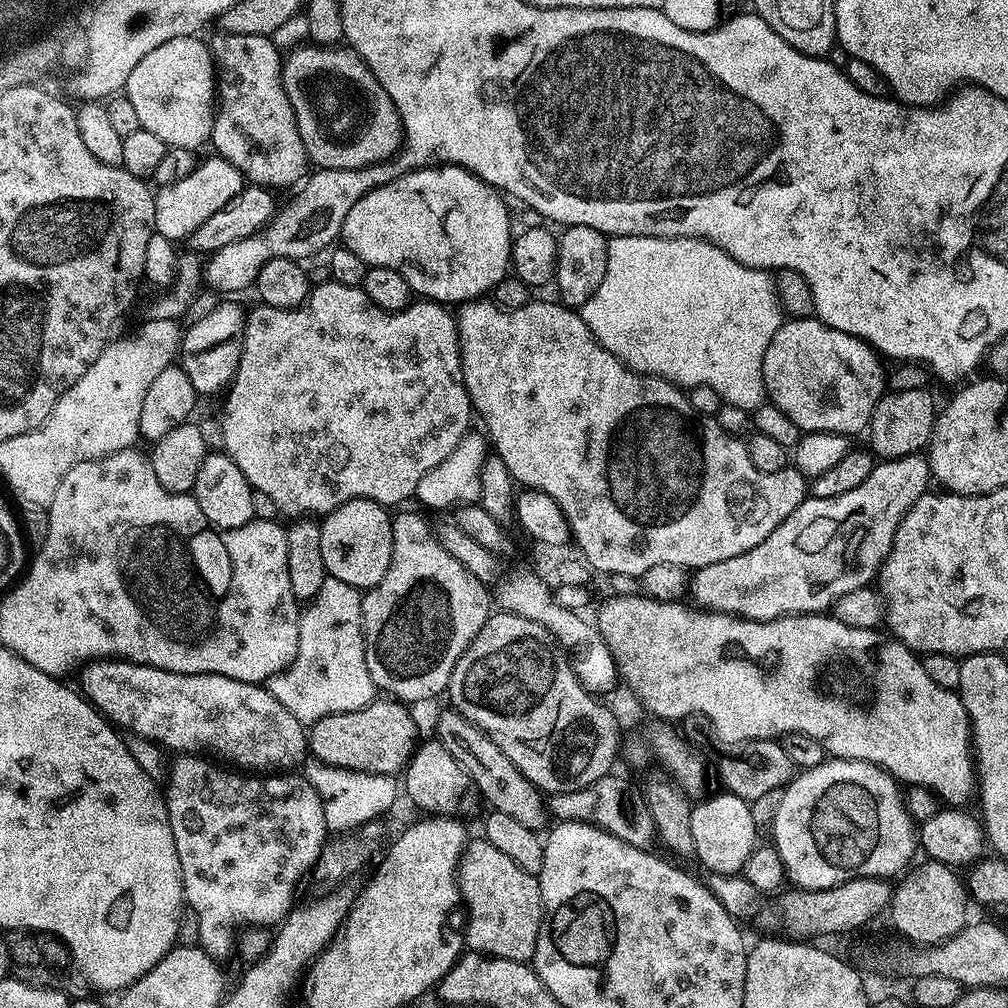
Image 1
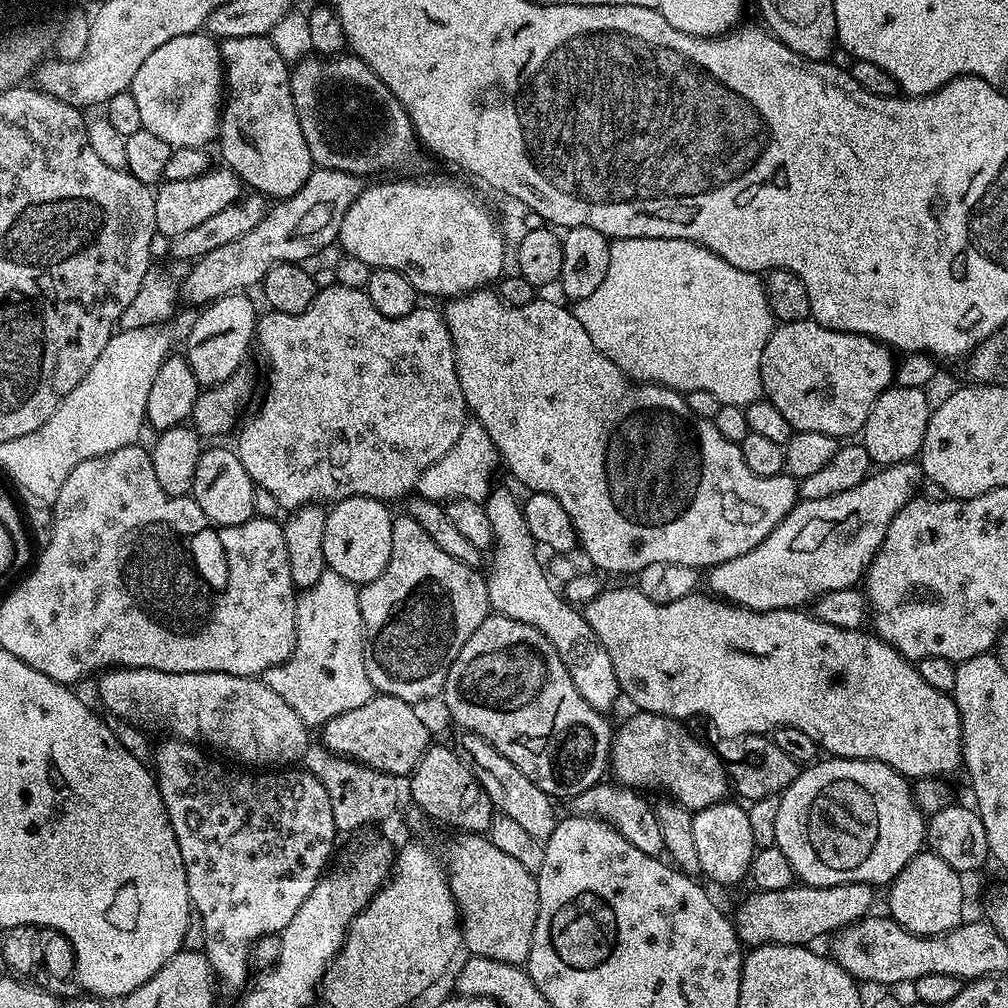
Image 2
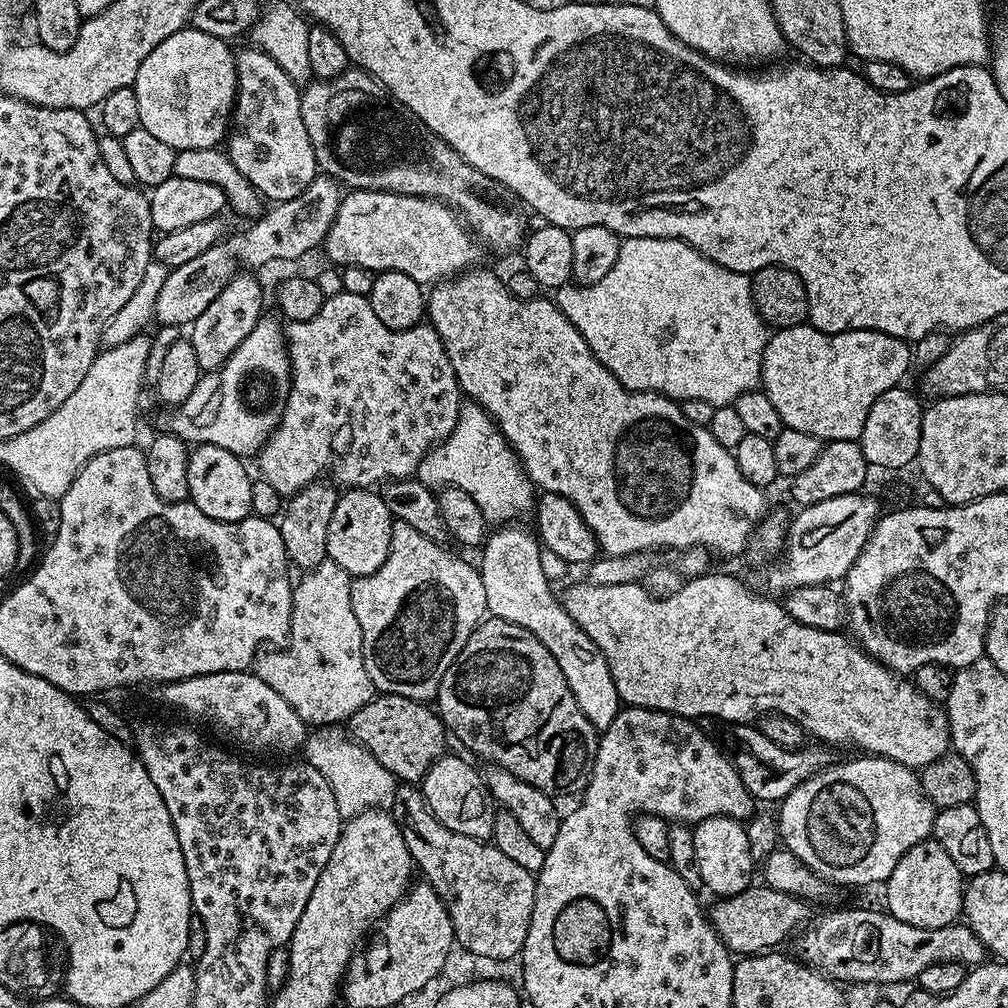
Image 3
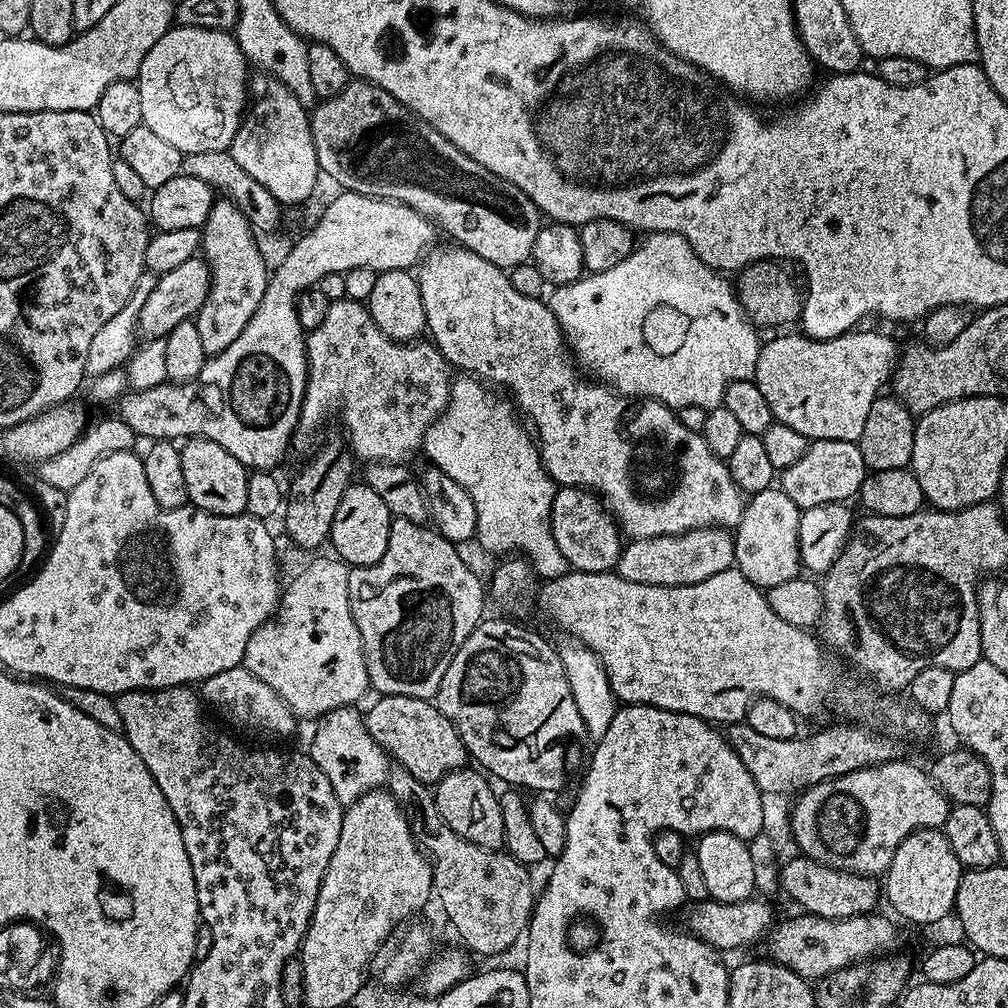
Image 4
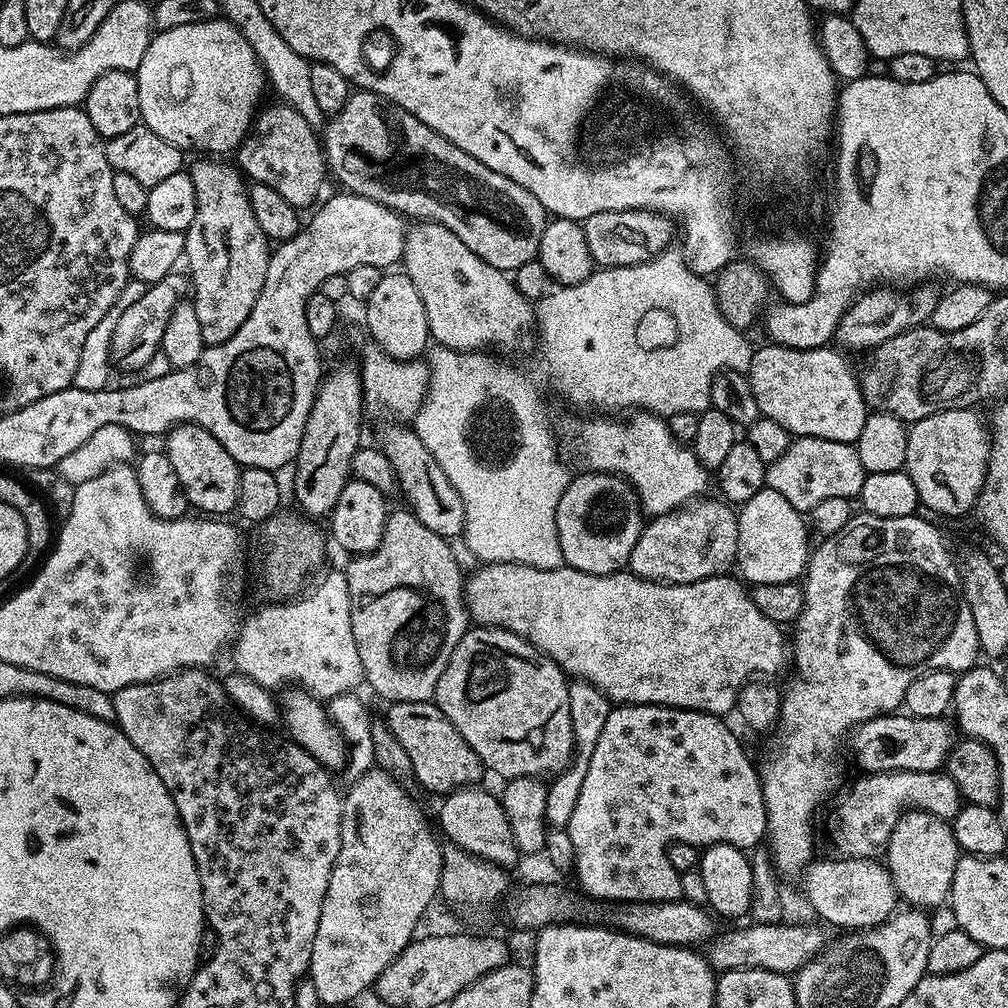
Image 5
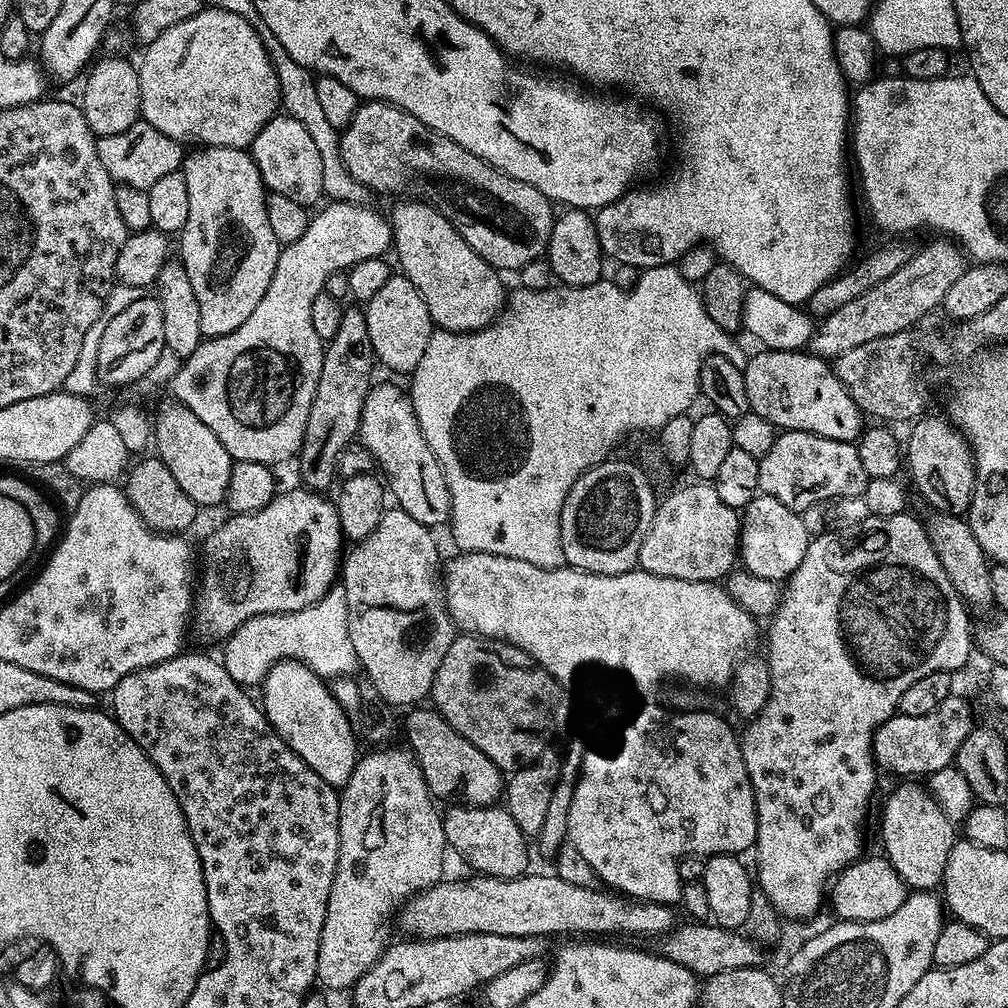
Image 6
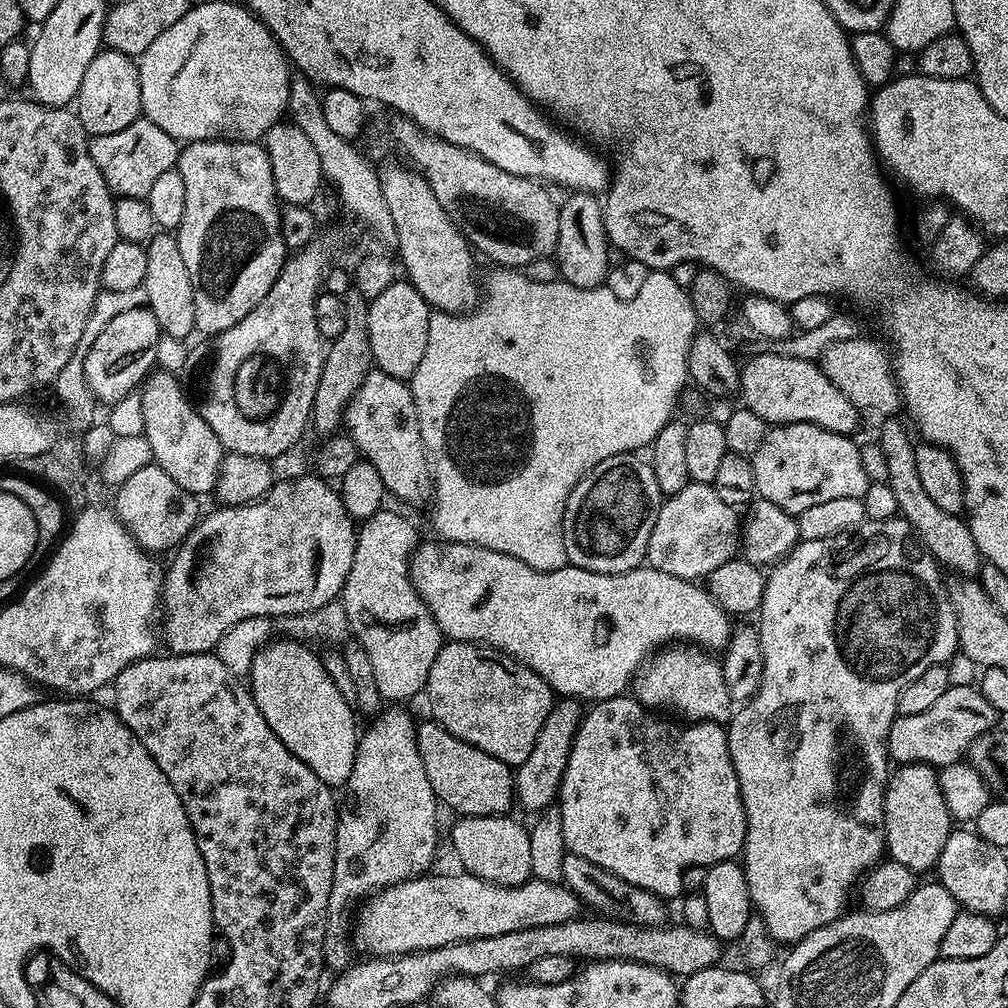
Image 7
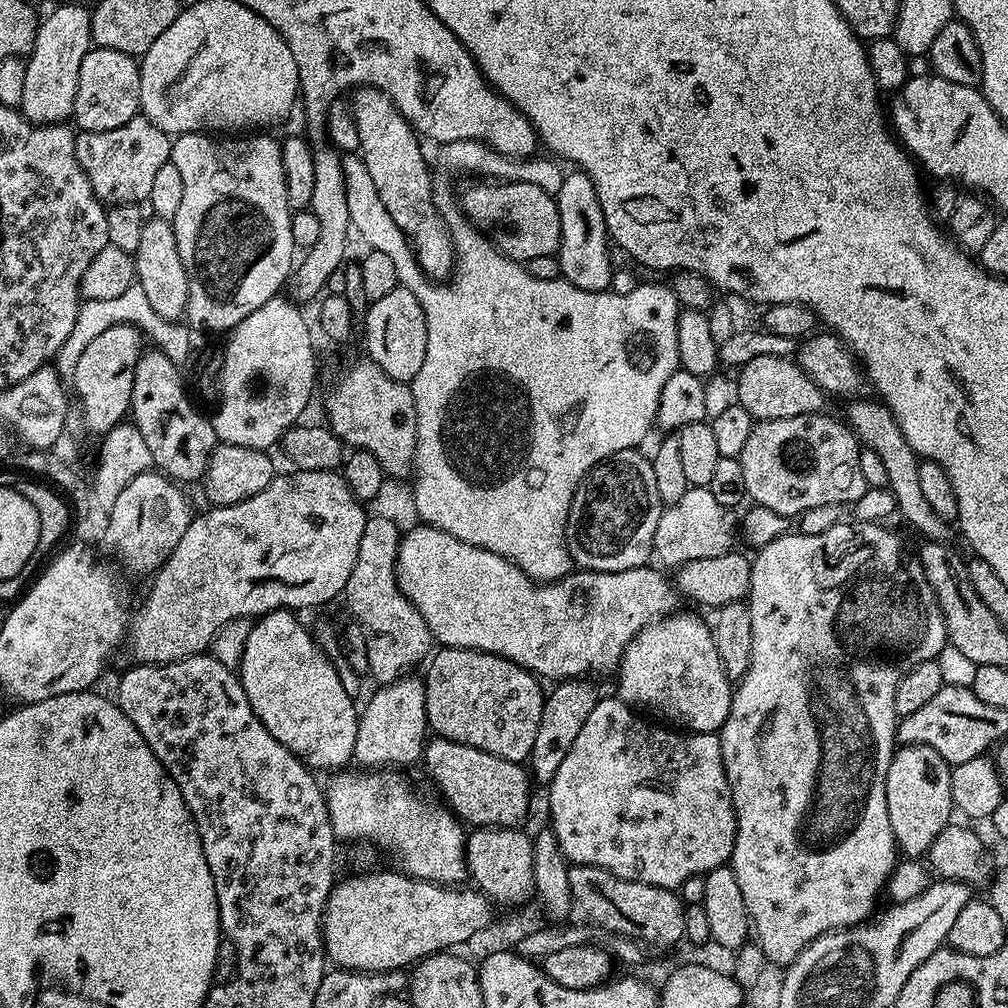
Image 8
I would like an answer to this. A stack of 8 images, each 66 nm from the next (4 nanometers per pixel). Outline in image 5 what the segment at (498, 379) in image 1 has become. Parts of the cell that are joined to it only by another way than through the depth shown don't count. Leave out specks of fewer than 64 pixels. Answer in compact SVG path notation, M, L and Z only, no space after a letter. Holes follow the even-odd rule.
M421 219L404 233L403 271L407 272L410 282L418 290L418 298L422 298L422 306L426 306L426 322L431 339L441 348L452 348L456 352L482 352L499 350L501 353L516 348L534 328L534 304L522 294L518 294L516 285L512 283L509 273L490 266L490 262L482 262L454 230L446 230L446 226L435 224L433 220ZM636 410L631 413L632 420L611 420L611 415L608 414L592 414L589 420L568 420L564 424L564 436L562 432L562 448L565 453L569 452L570 455L573 456L574 459L577 460L581 465L579 466L581 469L590 471L590 472L610 472L613 476L623 476L625 480L628 481L629 484L632 485L636 490L636 497L640 500L641 509L649 517L656 517L660 515L665 515L668 512L673 512L677 508L683 507L685 504L695 501L697 498L703 497L705 495L704 492L708 488L708 480L710 484L710 472L709 469L704 468L702 466L702 462L692 453L691 447L685 441L682 441L673 434L672 431L668 428L667 419L661 418L656 415L654 412L645 412L643 410Z

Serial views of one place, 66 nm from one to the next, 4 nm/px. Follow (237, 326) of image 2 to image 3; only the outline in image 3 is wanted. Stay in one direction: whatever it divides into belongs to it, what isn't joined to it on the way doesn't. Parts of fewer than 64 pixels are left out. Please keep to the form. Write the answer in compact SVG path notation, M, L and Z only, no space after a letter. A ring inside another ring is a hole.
M255 275L233 276L226 290L222 290L222 294L218 294L218 298L214 298L214 302L210 302L210 306L206 306L206 310L202 310L202 314L190 326L194 354L198 354L198 366L204 372L215 372L220 369L230 358L230 354L238 350L246 334L250 334L250 330L254 330L254 326L262 319L260 307L264 304L264 296L260 293L259 282L252 276Z

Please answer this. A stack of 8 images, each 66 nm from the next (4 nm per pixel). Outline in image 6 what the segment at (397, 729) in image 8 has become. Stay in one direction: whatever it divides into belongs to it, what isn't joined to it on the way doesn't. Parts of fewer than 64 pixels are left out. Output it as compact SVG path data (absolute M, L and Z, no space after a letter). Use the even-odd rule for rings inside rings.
M380 746L375 750L368 750L368 753L361 755L354 766L354 774L350 774L350 782L346 782L344 787L339 789L340 797L340 849L338 850L338 862L334 870L334 882L330 886L330 898L326 906L326 922L322 926L322 938L320 939L320 949L318 950L318 970L316 971L316 979L325 989L333 988L336 992L347 993L355 988L358 978L362 978L362 974L366 974L366 970L370 970L370 966L374 966L378 962L380 955L387 950L390 943L388 937L388 923L393 923L394 917L403 909L405 903L412 899L419 892L425 892L430 886L439 884L445 879L444 872L444 852L448 848L448 839L444 833L444 822L441 813L436 813L437 805L434 803L434 797L428 791L426 786L426 778L422 774L422 770L418 766L416 757L412 755L407 747L401 746Z

